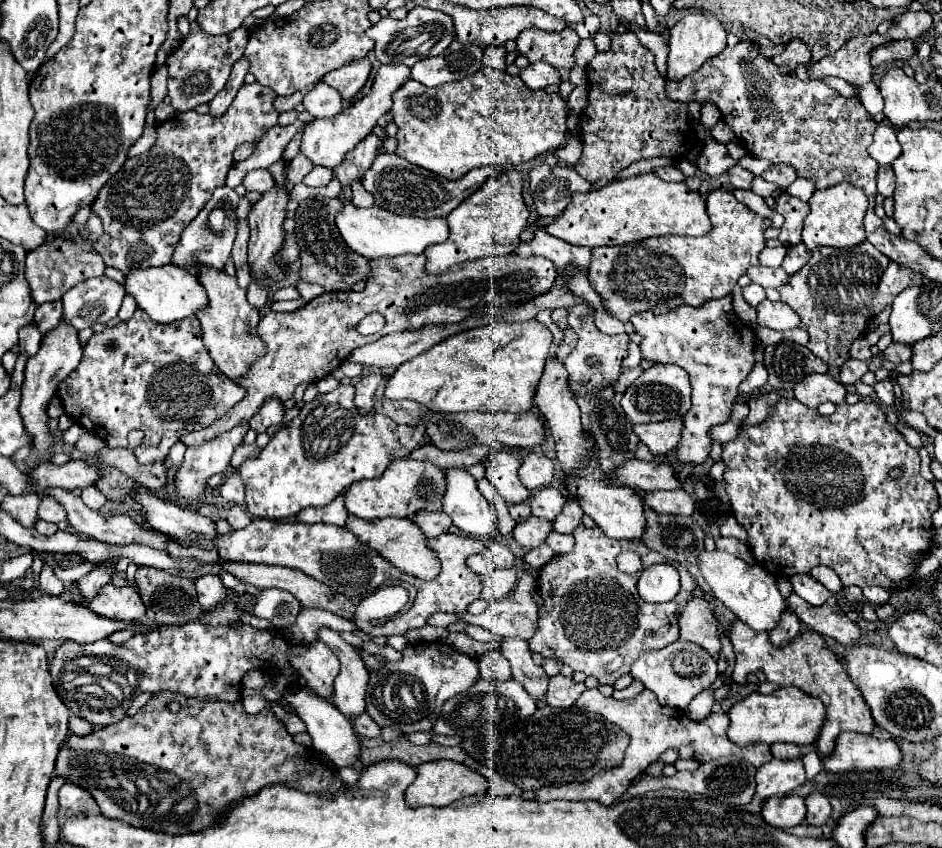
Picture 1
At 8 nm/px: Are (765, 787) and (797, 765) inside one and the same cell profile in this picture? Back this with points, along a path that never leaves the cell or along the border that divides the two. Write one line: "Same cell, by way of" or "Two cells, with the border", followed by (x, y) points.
Same cell, by way of (762, 789), (767, 791), (775, 782)

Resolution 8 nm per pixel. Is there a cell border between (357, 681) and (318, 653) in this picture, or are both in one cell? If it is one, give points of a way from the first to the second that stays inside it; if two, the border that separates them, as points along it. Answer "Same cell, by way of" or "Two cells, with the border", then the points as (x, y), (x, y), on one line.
Two cells, with the border (316, 641), (326, 644), (340, 662), (339, 674), (337, 674), (337, 678), (334, 681), (334, 694), (330, 701)

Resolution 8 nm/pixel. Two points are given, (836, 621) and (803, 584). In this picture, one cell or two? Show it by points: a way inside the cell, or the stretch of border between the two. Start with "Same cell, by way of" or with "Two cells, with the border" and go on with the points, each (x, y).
Two cells, with the border (794, 593), (803, 598), (807, 604), (812, 604), (813, 606), (822, 606), (830, 599), (838, 599)

